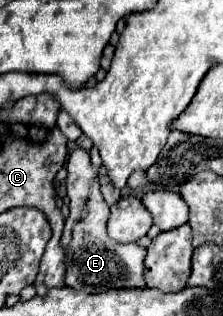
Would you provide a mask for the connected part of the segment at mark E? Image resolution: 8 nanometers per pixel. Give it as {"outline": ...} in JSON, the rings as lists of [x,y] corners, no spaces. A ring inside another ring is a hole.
{"outline":[[[74,149],[68,155],[68,177],[66,189],[70,201],[70,215],[64,223],[62,247],[66,255],[66,279],[64,283],[76,291],[84,293],[100,293],[106,289],[130,289],[130,287],[146,287],[144,283],[144,255],[146,249],[136,243],[118,243],[108,237],[106,221],[110,215],[110,207],[106,205],[98,175],[90,165],[90,155],[84,149]]]}

